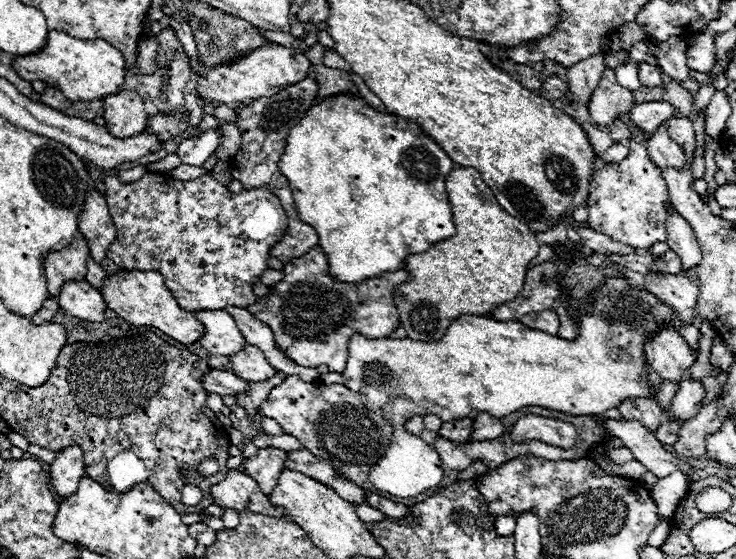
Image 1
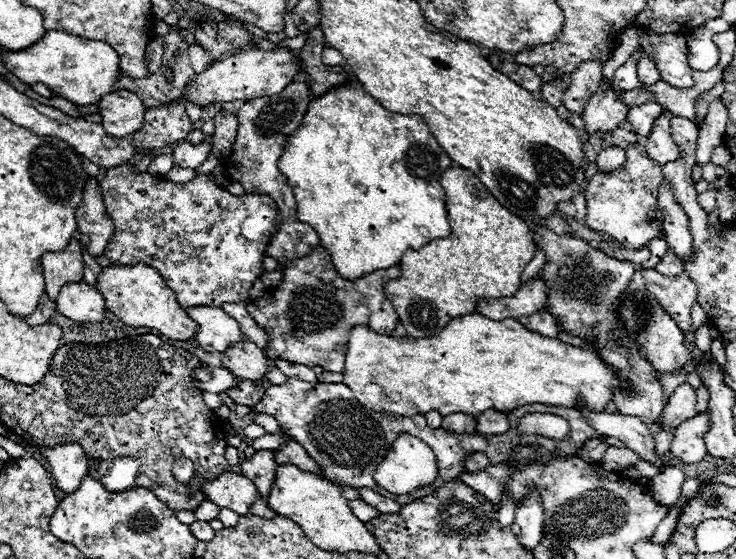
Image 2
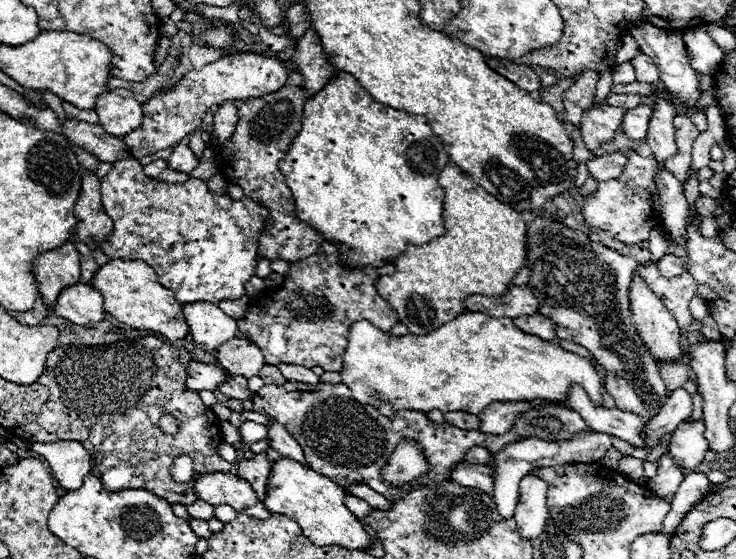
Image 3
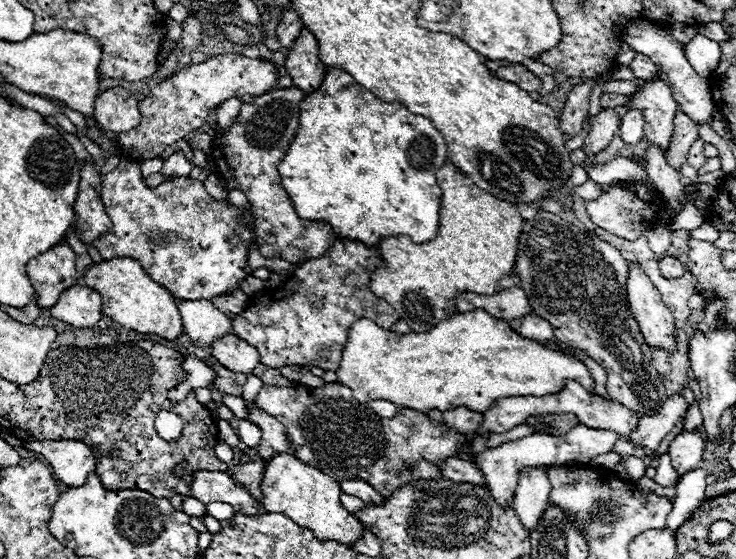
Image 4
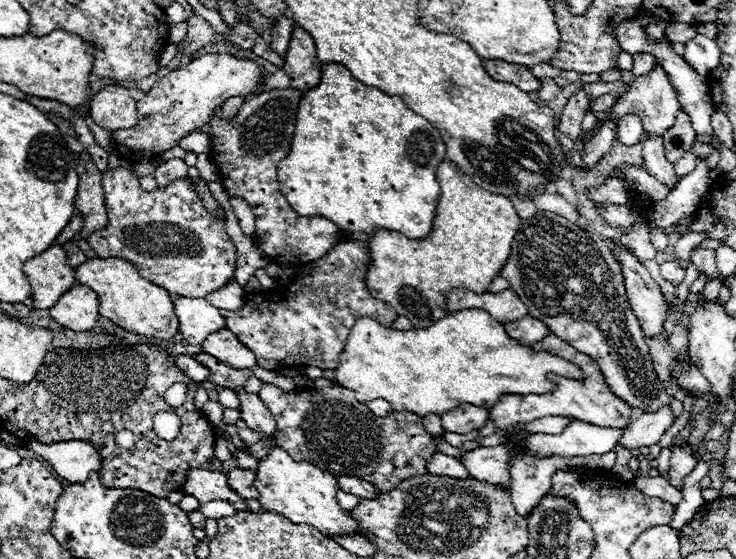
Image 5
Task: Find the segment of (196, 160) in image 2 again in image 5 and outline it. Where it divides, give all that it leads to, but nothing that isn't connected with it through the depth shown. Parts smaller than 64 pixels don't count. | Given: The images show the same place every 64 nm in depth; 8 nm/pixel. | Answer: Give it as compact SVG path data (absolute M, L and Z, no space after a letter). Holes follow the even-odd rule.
M172 158L164 164L160 164L154 172L154 178L158 182L158 186L166 186L170 184L172 180L178 180L178 178L186 178L188 176L188 166L184 160L180 158Z

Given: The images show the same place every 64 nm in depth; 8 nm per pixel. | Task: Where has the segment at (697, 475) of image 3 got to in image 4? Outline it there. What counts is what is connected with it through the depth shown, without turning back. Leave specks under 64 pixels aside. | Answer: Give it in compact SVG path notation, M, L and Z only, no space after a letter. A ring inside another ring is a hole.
M692 470L680 478L680 482L676 484L676 500L672 502L674 508L666 518L668 530L680 528L680 524L688 520L692 510L702 504L702 500L706 498L706 486L708 486L706 476L708 476L706 470Z

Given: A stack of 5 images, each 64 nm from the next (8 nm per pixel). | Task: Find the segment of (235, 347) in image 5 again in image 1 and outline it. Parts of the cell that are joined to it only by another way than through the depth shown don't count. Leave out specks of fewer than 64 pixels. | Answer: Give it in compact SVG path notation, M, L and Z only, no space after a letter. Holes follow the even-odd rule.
M246 344L236 356L230 356L232 372L246 382L264 382L276 374L276 370L268 364L260 348Z

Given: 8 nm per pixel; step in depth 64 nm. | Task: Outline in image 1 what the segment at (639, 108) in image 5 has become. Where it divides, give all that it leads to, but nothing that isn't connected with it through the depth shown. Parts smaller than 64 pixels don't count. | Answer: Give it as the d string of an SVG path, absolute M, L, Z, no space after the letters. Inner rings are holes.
M662 124L648 140L648 156L650 160L660 168L682 168L686 164L686 152L674 142L670 140L668 132L666 132L666 124Z

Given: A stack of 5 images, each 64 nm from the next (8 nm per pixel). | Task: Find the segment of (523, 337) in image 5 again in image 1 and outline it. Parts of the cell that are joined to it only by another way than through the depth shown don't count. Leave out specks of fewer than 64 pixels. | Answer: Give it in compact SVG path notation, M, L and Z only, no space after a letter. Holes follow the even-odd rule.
M552 310L522 316L520 322L526 324L526 326L530 326L530 328L534 328L534 330L542 330L542 332L550 332L550 334L556 334L558 336L560 322L558 322L558 316Z

